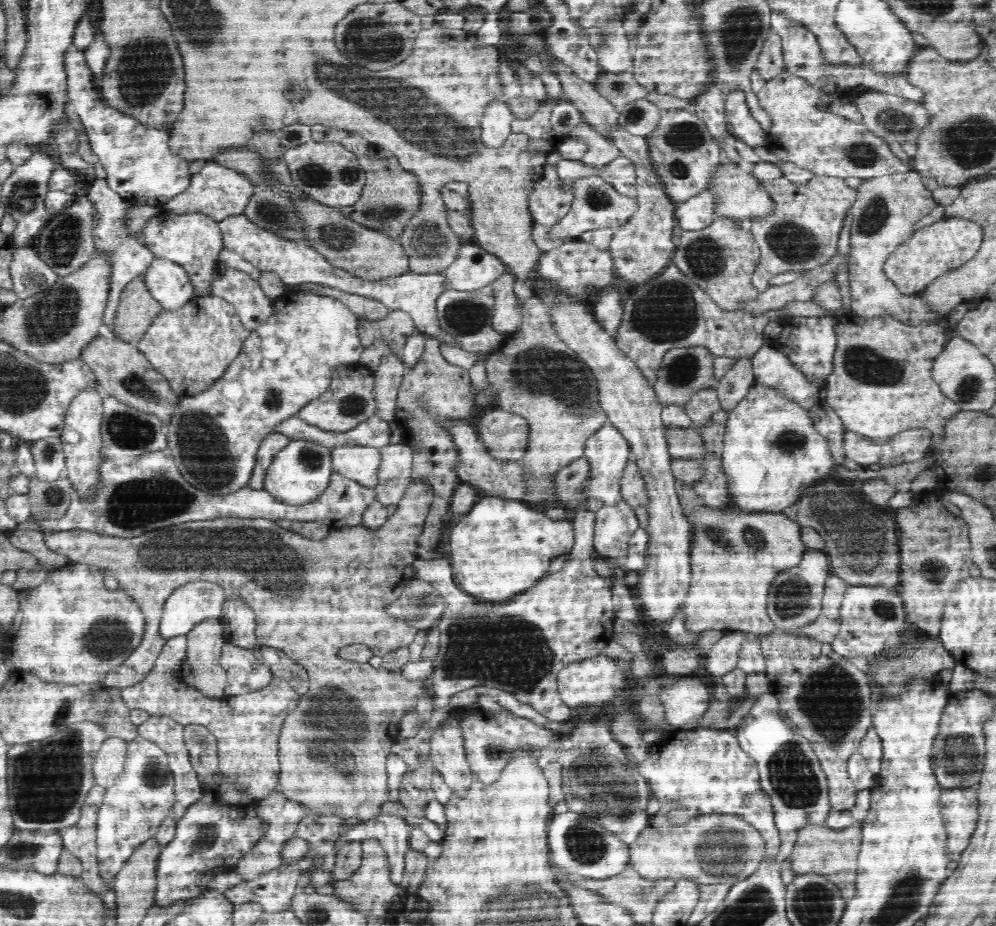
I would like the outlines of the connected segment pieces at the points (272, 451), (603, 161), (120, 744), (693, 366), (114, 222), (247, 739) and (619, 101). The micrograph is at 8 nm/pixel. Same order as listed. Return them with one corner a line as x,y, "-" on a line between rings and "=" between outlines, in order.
280,432
266,436
266,439
258,448
256,466
254,466
254,472
252,472
248,487
254,490
263,489
266,473
270,464
272,464
273,458
290,442
293,442
293,439
290,436
282,435
=
585,121
576,124
567,138
576,137
586,141
586,152
582,156
582,162
594,168
604,168
614,158
622,156
619,148
608,141
606,136
601,135
592,125
=
108,737
95,753
93,777
98,786
108,789
114,785
123,772
126,762
128,741
118,737
=
696,345
693,347
684,347
684,348
671,348
667,354
664,356
662,366
660,366
657,380
653,385
655,393
657,394
658,400
662,403
662,406
670,406
670,404
675,404
676,406
685,407
690,398
704,390
704,388
714,388
718,386
718,380
714,377
714,358
715,356
711,354
708,348
702,345
=
94,179
89,189
87,198
94,203
94,208
98,210
98,224
94,228
94,244
96,245
96,253
104,253
110,261
112,261
112,274
110,274
110,295
108,297
107,308
103,316
104,332
115,332
115,319
120,305
121,295
124,287
132,282
137,276
142,275
145,270
152,264
152,260
156,256
142,242
129,234
125,229
125,216
132,202
128,202
118,193
114,192
106,179
=
174,636
165,642
152,670
138,684
121,689
121,697
130,710
145,710
149,716
167,716
178,724
205,726
218,738
220,772
228,783
246,791
246,796
262,800
278,788
278,736
282,724
301,697
290,682
273,676
270,684
240,696
210,698
204,696
191,678
186,662
187,637
=
603,70
598,74
598,78
594,80
594,86
597,92
606,100
610,101
619,113
630,102
648,97
648,90
644,88
630,74
630,71
624,74
606,74

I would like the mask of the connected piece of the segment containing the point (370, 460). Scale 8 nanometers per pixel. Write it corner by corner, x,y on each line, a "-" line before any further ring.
344,444
331,449
332,464
336,473
359,482
366,488
378,484
380,450
370,446

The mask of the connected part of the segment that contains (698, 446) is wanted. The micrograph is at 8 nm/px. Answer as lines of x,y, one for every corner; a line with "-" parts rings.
666,428
665,440
668,441
671,458
683,458
684,460
704,458
706,447
704,447
701,434
694,428

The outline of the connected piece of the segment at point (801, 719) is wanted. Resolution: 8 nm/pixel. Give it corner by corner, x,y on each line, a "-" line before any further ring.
775,629
767,635
754,635
746,632
746,640
760,639
760,646
766,659
766,676
770,682
769,690
780,700
780,708
784,716
788,716
800,730
800,734
810,740
814,754
820,760
820,768
826,774
829,789
830,805
837,811
848,811
856,804
858,790
854,787
848,776
848,758
860,748
860,742
866,736
866,730
873,726
873,713
876,700
872,696
872,688
868,685
870,679
865,672
860,671
851,661
837,652
831,644
808,638
807,636
794,636
785,631

